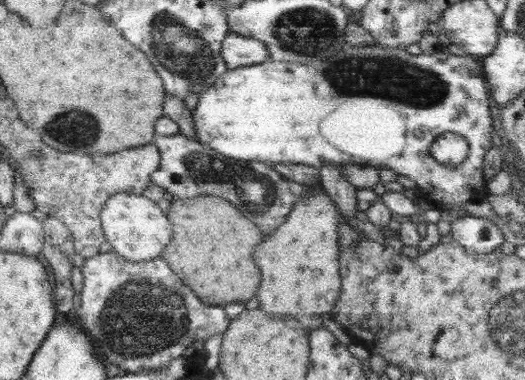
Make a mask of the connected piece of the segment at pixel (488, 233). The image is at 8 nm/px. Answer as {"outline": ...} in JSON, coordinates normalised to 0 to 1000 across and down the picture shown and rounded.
{"outline":[[[893,566],[857,584],[857,624],[886,661],[910,668],[945,661],[960,637],[950,600],[939,584]]]}

